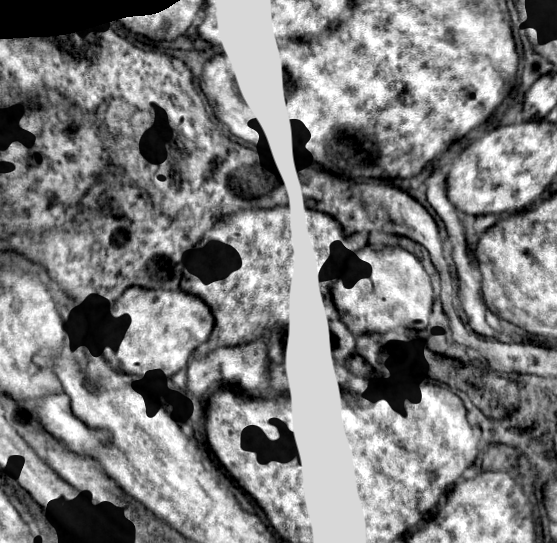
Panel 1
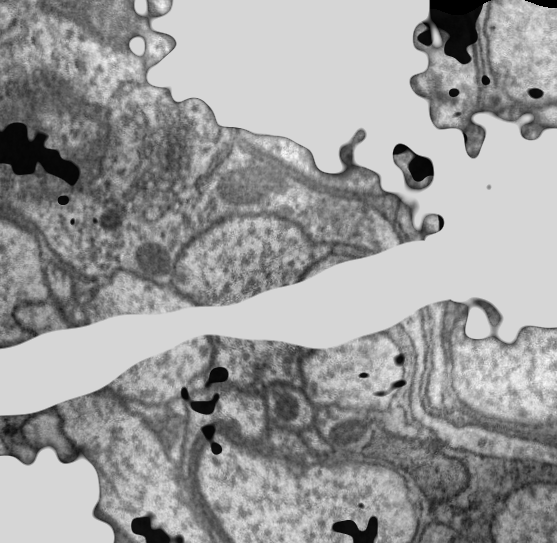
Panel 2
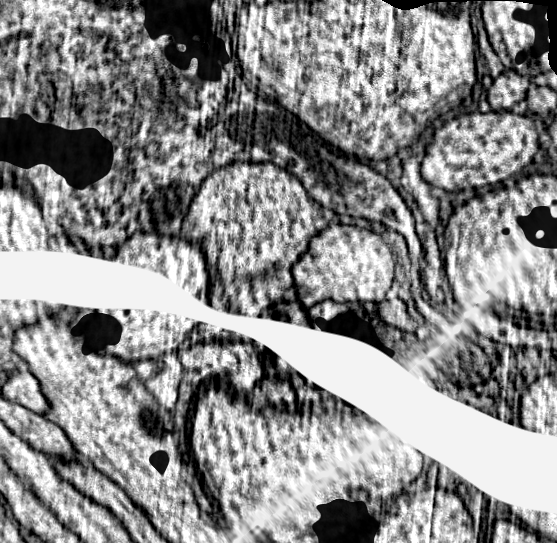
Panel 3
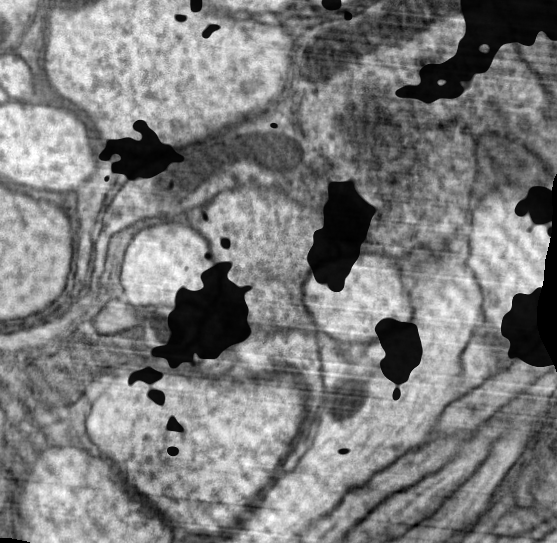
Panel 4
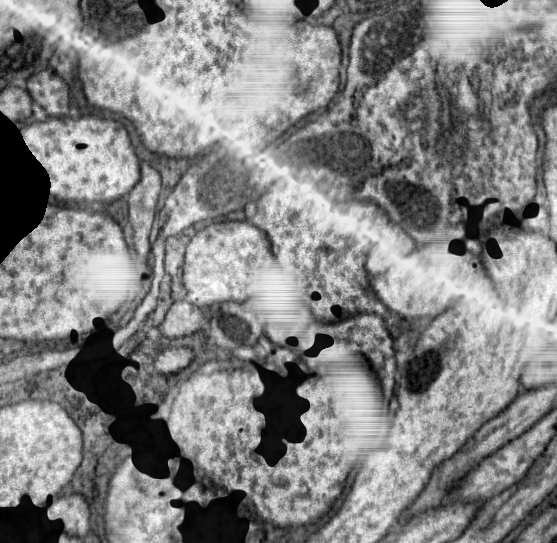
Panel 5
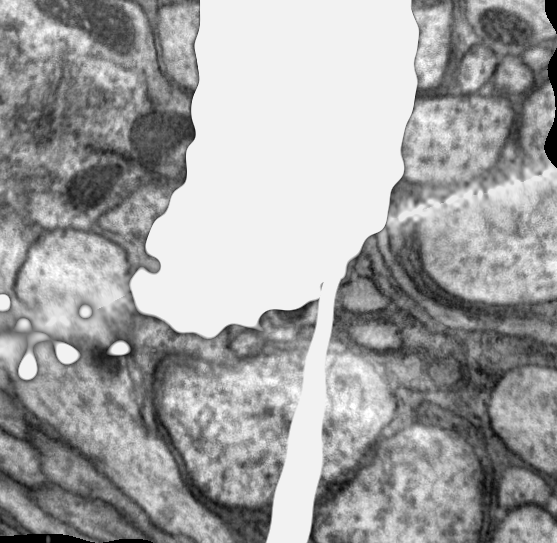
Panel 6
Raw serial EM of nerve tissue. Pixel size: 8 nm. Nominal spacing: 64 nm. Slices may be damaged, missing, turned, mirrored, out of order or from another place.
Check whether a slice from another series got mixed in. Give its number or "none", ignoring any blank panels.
none

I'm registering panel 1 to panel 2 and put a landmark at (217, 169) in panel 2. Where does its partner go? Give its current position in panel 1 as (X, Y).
(221, 168)

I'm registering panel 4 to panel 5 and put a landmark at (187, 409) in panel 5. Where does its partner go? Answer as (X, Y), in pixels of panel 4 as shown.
(109, 407)

